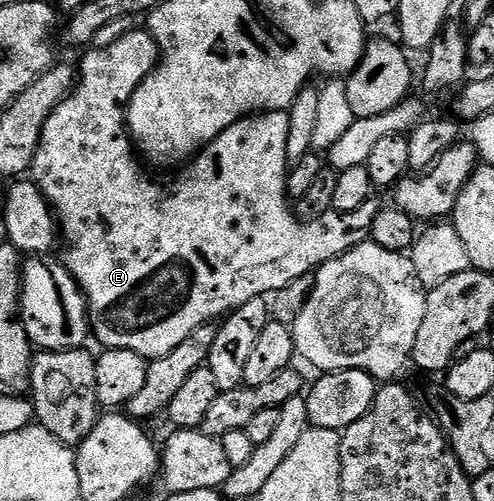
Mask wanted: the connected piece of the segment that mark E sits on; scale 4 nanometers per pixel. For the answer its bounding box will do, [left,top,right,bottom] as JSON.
[31,28,379,359]

